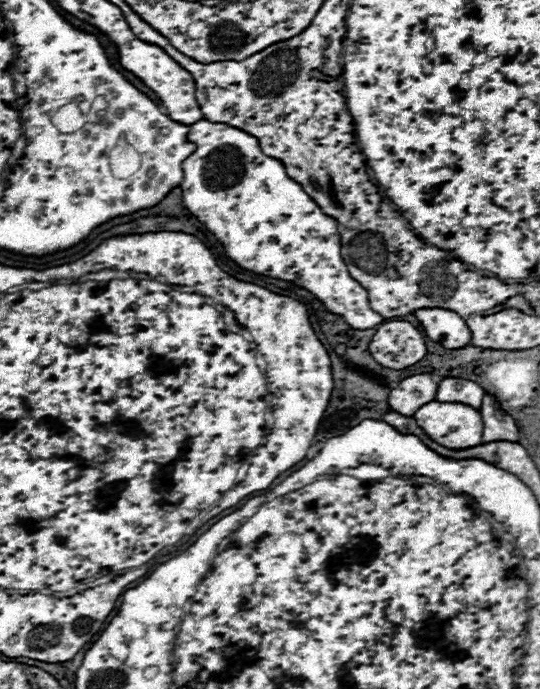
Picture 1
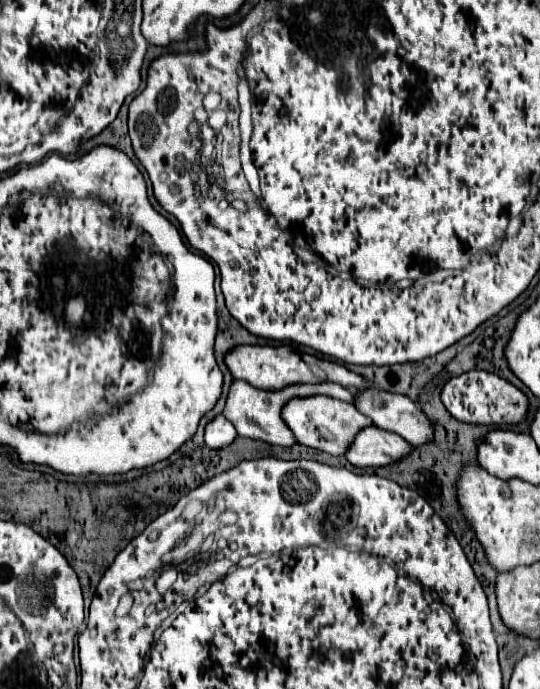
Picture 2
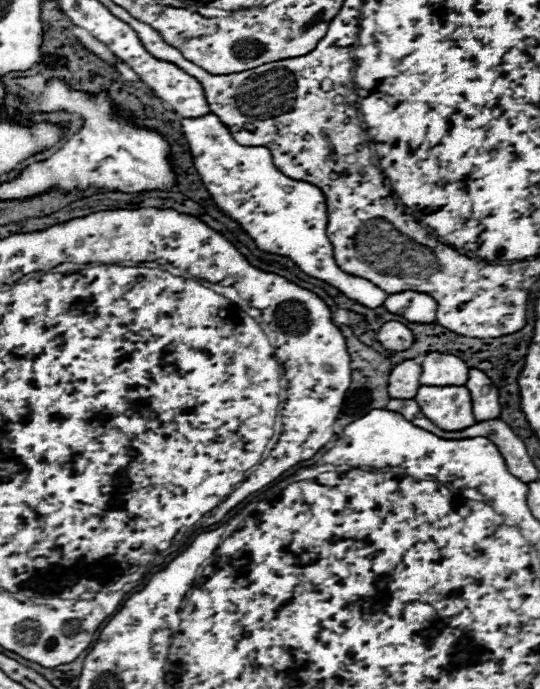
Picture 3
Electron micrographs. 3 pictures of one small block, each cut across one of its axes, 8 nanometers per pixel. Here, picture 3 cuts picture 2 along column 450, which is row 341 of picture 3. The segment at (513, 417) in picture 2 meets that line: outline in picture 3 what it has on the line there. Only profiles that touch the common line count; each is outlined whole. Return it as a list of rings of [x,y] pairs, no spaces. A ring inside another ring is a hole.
[[[390,320],[378,330],[378,342],[390,352],[404,352],[414,344],[414,334],[406,324]]]

